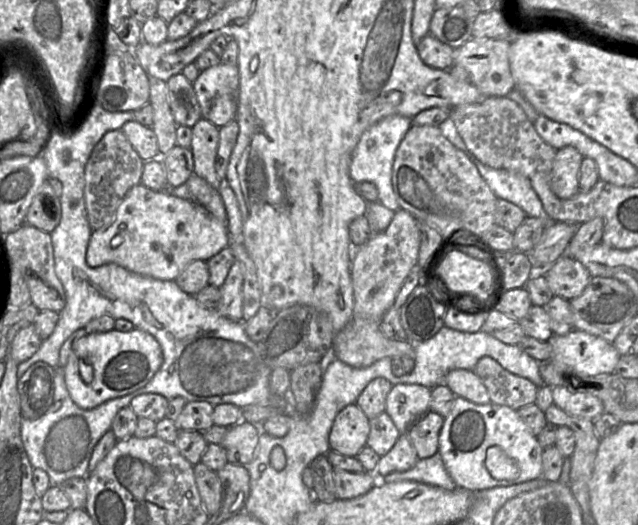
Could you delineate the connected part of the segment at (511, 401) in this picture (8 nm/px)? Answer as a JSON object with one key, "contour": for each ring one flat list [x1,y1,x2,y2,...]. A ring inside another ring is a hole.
{"contour":[[489,356,478,360,474,372,485,385,494,404,517,410,536,400,539,388,537,385,527,378,507,371]]}

